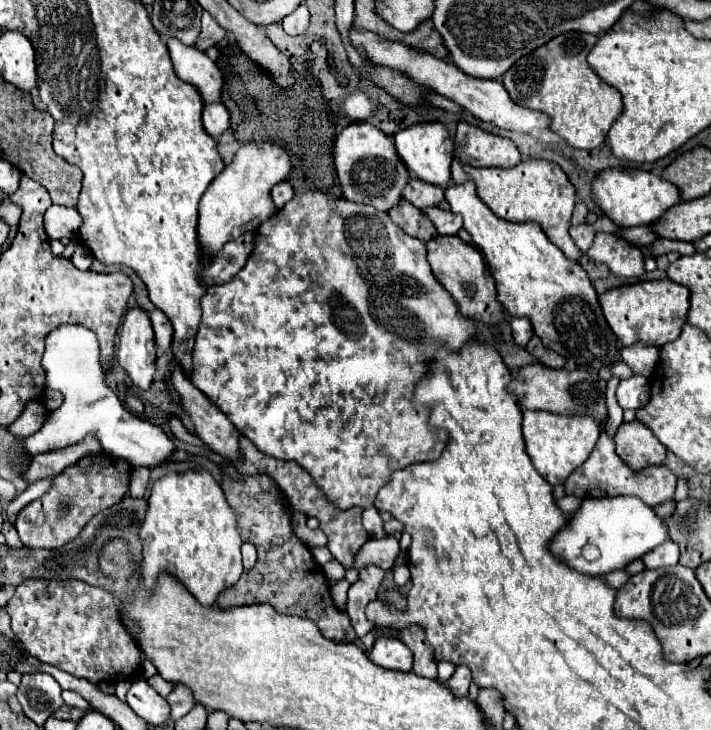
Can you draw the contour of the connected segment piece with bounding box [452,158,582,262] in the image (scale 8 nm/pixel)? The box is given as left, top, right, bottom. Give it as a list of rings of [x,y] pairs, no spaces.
[[[458,158],[452,162],[452,180],[474,180],[478,196],[500,218],[510,222],[538,222],[546,236],[564,252],[566,258],[578,262],[582,252],[576,248],[568,234],[572,208],[576,204],[576,188],[564,174],[564,170],[548,160],[524,160],[514,168],[472,168]]]

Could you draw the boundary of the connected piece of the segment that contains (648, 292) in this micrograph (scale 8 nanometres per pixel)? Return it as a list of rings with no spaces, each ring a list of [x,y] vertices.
[[[652,280],[652,282],[636,282],[624,284],[608,290],[600,296],[600,306],[606,322],[616,334],[622,346],[632,346],[636,342],[654,344],[662,348],[664,344],[676,340],[680,336],[682,326],[686,324],[688,314],[688,290],[682,284],[672,280]]]

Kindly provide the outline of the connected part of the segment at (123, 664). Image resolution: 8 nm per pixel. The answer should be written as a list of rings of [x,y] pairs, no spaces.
[[[28,578],[22,584],[16,586],[16,592],[12,600],[6,604],[6,610],[12,618],[12,630],[16,638],[24,644],[24,648],[40,658],[42,662],[48,662],[72,676],[90,680],[94,684],[98,682],[122,682],[132,680],[140,668],[140,648],[136,640],[124,630],[122,620],[118,616],[118,606],[114,602],[114,596],[108,594],[104,588],[88,586],[80,580],[42,580],[42,578]]]

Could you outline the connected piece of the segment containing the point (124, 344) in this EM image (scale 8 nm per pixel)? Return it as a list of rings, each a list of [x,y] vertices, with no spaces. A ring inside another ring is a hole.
[[[134,308],[124,316],[116,344],[116,358],[132,378],[134,386],[140,390],[150,390],[154,382],[156,352],[152,324],[144,310]]]

